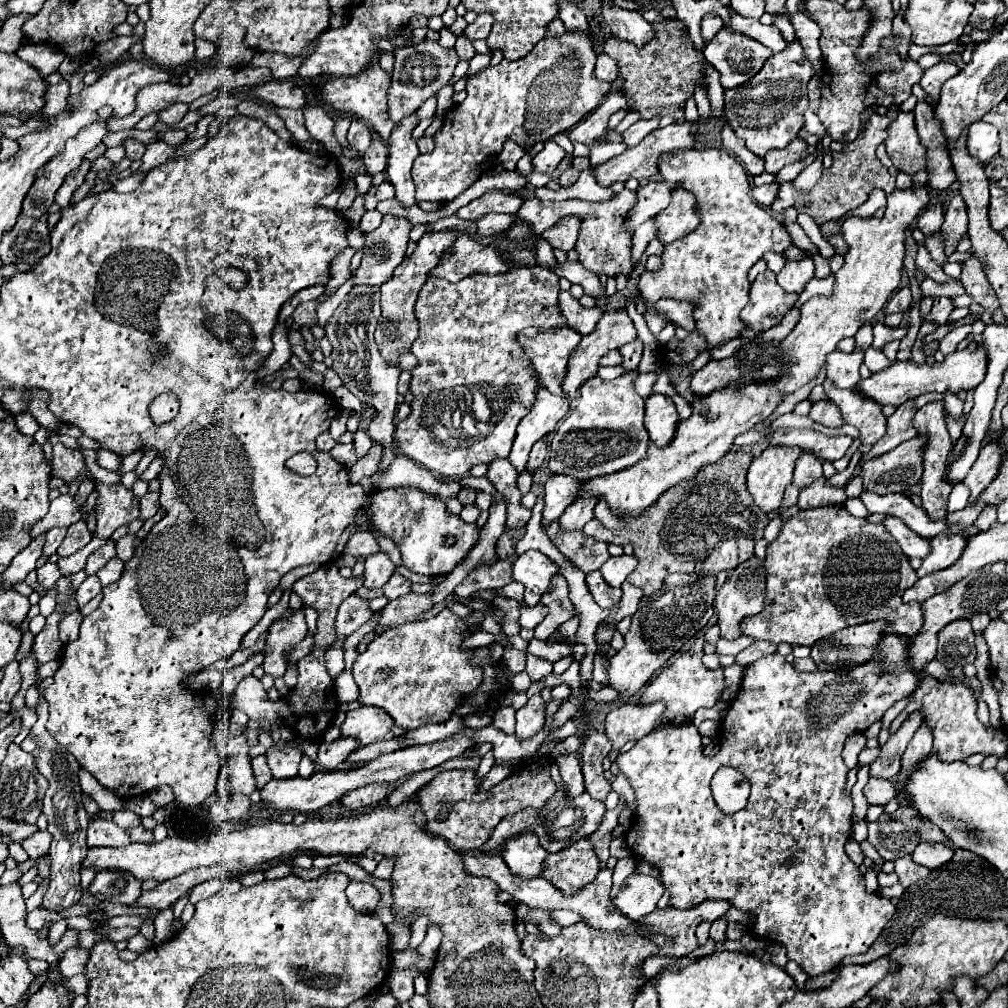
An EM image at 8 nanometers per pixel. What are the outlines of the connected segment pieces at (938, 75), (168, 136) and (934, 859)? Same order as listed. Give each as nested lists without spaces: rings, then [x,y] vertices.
[[[940,61],[938,65],[934,65],[934,67],[926,69],[926,73],[924,73],[922,81],[920,81],[920,87],[922,87],[922,89],[924,89],[932,99],[938,99],[942,83],[944,83],[944,81],[948,81],[950,77],[958,75],[958,71],[960,71],[960,69],[956,67],[956,63]]]
[[[168,129],[166,133],[164,133],[164,141],[168,143],[168,145],[178,145],[178,143],[184,143],[186,141],[186,131],[184,129]]]
[[[922,841],[922,843],[916,845],[912,857],[914,857],[914,863],[924,865],[928,869],[934,869],[934,867],[944,865],[946,861],[950,861],[952,853],[954,853],[954,849],[950,849],[944,843],[928,843],[928,841]]]

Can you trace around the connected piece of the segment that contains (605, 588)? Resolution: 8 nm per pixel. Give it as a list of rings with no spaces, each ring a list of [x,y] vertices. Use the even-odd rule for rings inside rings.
[[[592,571],[586,575],[586,583],[588,583],[588,589],[594,597],[594,601],[602,607],[602,609],[610,609],[610,607],[616,607],[620,603],[620,597],[622,597],[622,589],[620,587],[610,587],[600,571]]]

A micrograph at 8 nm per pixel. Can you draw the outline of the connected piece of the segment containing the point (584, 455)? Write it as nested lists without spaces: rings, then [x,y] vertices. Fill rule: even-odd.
[[[638,371],[626,373],[614,381],[592,377],[582,385],[576,407],[572,407],[566,421],[560,421],[556,435],[552,435],[548,453],[552,473],[586,481],[632,467],[646,457],[650,437],[644,427],[644,399],[634,393],[634,373]]]

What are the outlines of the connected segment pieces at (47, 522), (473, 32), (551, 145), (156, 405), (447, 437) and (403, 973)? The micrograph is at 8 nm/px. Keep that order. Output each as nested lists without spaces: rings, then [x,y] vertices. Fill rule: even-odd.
[[[60,495],[58,499],[54,499],[50,503],[48,515],[32,527],[32,537],[48,531],[52,527],[70,527],[70,525],[78,523],[80,519],[82,519],[82,513],[80,513],[76,499],[72,495]]]
[[[490,13],[478,15],[478,19],[464,29],[464,37],[470,39],[470,41],[474,41],[474,39],[486,39],[486,33],[490,31],[492,21],[494,21],[494,17],[490,17]]]
[[[546,141],[546,145],[544,145],[544,149],[532,159],[532,163],[534,163],[534,171],[540,171],[540,173],[552,173],[556,167],[558,167],[558,163],[564,159],[564,149],[558,145],[558,143],[554,143],[554,141]]]
[[[162,393],[158,395],[150,405],[150,417],[154,425],[162,425],[172,421],[180,411],[180,401],[174,393]]]
[[[512,267],[504,275],[474,275],[458,283],[430,277],[416,305],[420,337],[414,341],[412,353],[420,365],[412,371],[412,413],[396,425],[396,449],[422,467],[446,477],[462,477],[478,463],[488,465],[498,457],[508,457],[516,427],[530,411],[542,387],[534,365],[516,343],[516,337],[526,327],[536,327],[538,331],[568,327],[560,313],[558,293],[558,275],[546,267]]]
[[[400,969],[400,971],[394,971],[392,977],[390,977],[390,993],[396,997],[398,1005],[402,1005],[404,1001],[408,1001],[412,995],[414,995],[414,979],[418,977],[420,973],[418,971],[406,971],[406,969]]]

